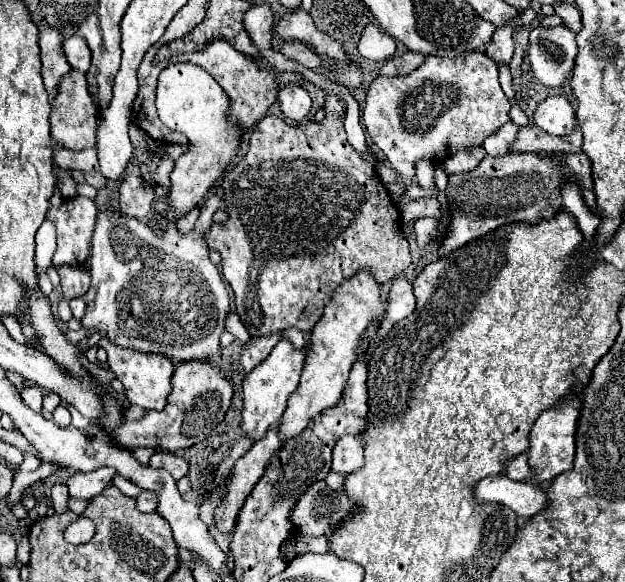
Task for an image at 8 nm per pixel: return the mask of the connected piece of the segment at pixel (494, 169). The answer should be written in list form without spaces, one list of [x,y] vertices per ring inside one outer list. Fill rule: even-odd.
[[[509,153],[503,157],[485,157],[473,171],[451,175],[449,187],[445,191],[451,209],[451,229],[441,245],[441,253],[451,253],[465,243],[483,237],[497,227],[509,223],[539,223],[543,219],[553,219],[563,207],[561,187],[573,181],[579,187],[585,205],[597,213],[591,163],[585,153],[569,155],[535,155],[535,153]]]

